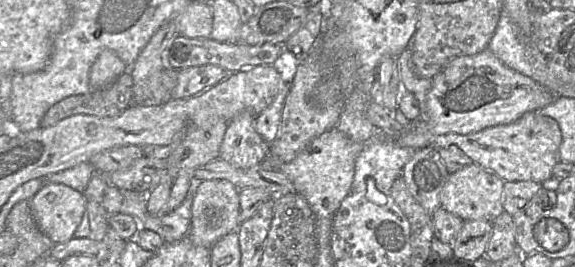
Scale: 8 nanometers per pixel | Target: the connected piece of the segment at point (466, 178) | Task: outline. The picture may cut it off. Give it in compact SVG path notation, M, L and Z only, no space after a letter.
M472 163L449 174L439 196L441 207L460 217L463 221L493 221L504 211L502 205L504 183L505 181L495 173L482 168L476 163Z

